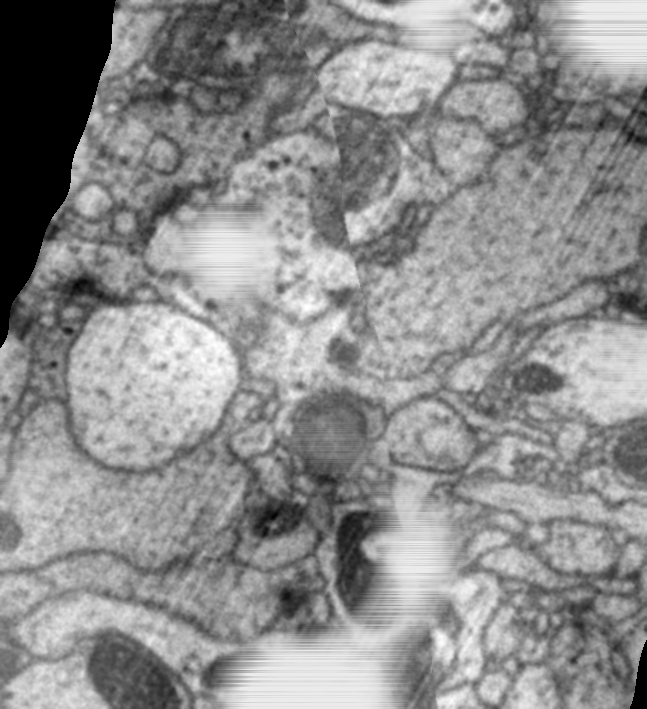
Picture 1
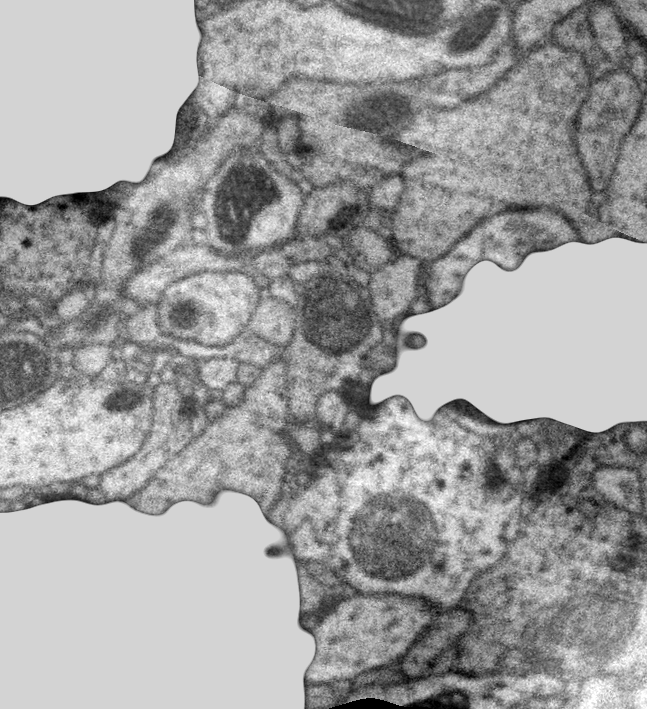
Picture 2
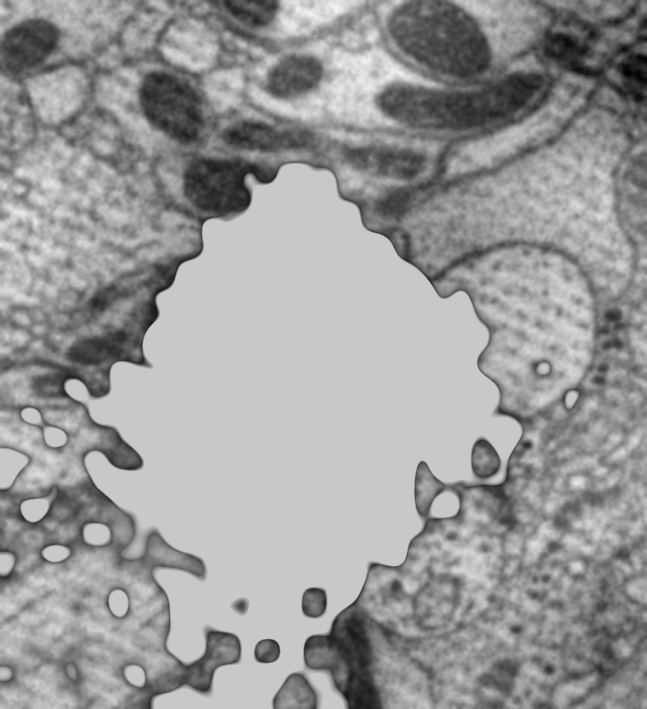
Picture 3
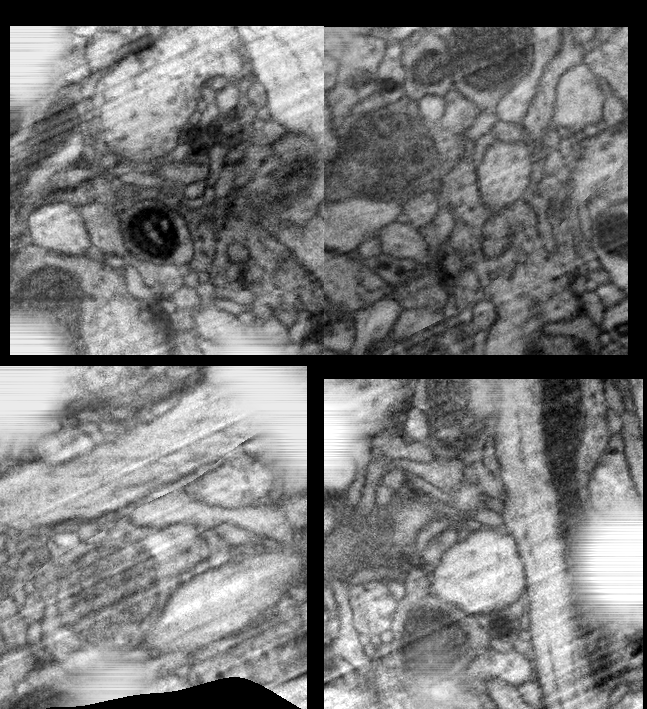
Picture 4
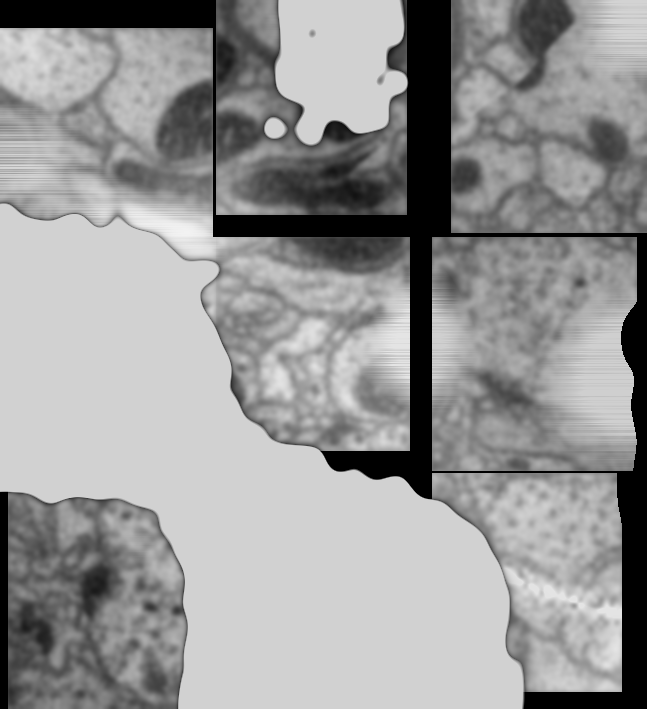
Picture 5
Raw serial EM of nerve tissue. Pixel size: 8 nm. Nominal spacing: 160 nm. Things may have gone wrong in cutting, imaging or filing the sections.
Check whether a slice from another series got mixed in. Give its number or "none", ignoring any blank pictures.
4

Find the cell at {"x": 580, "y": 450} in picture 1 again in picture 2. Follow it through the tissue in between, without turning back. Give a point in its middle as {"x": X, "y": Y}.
{"x": 91, "y": 360}

